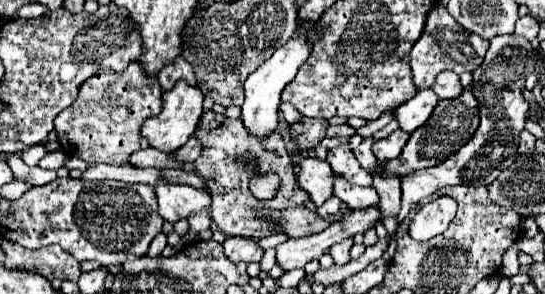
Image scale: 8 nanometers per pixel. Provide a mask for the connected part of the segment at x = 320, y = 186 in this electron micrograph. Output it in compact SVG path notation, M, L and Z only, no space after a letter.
M293 151L293 161L299 163L299 185L305 189L315 203L315 207L321 207L331 195L333 195L333 171L327 161L309 159L303 153Z

